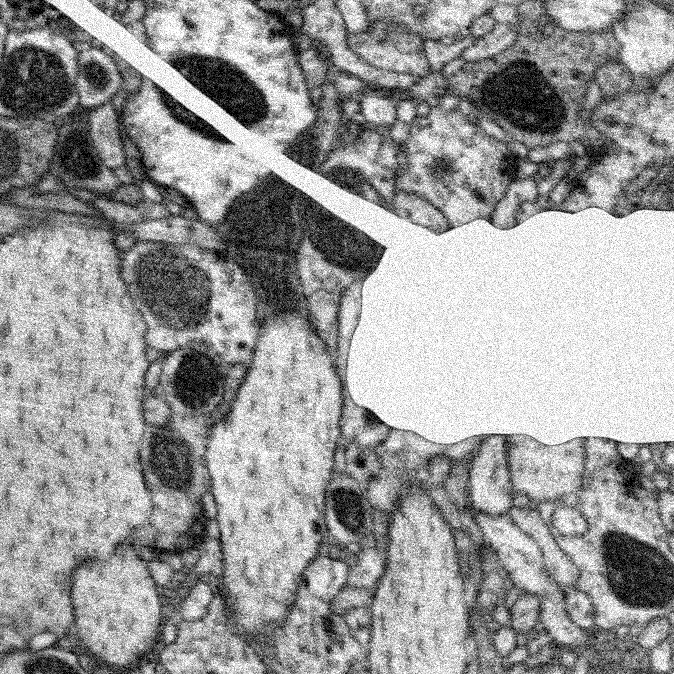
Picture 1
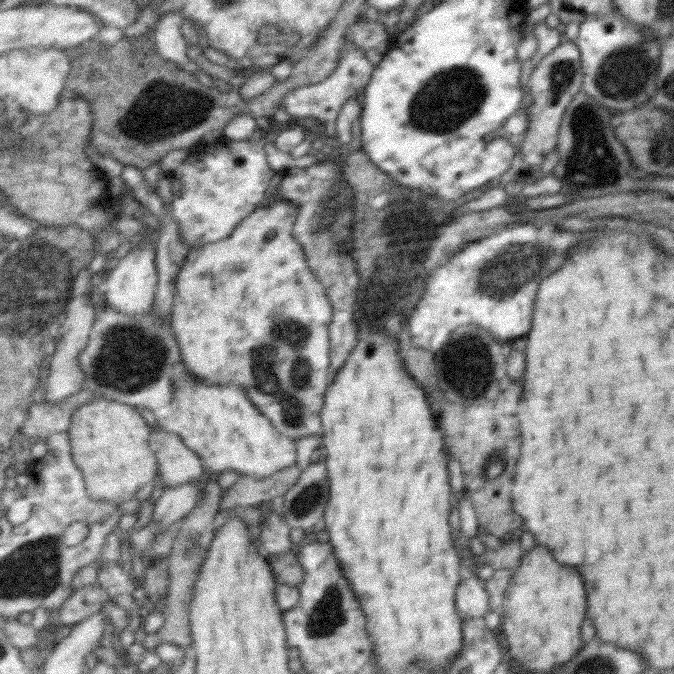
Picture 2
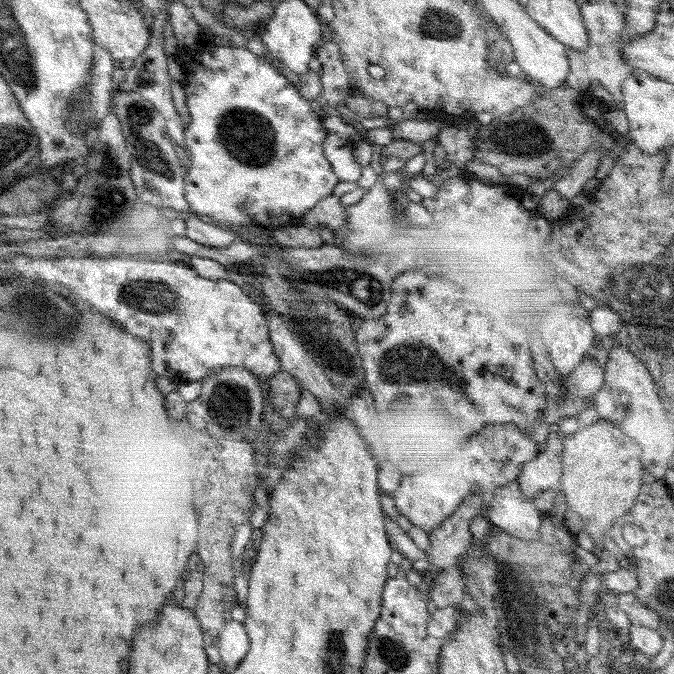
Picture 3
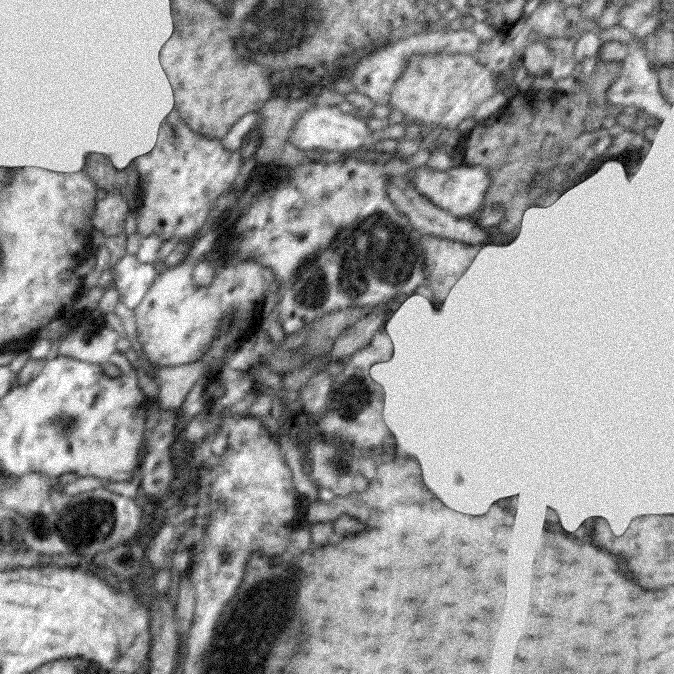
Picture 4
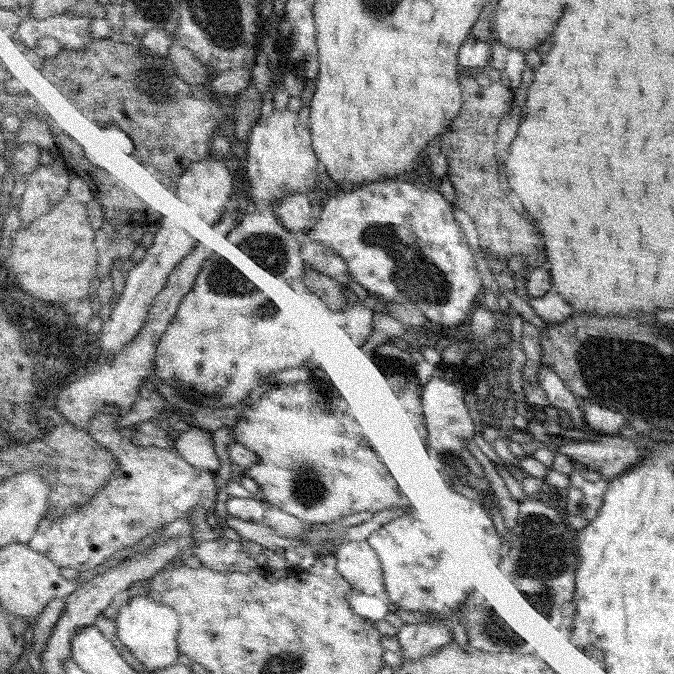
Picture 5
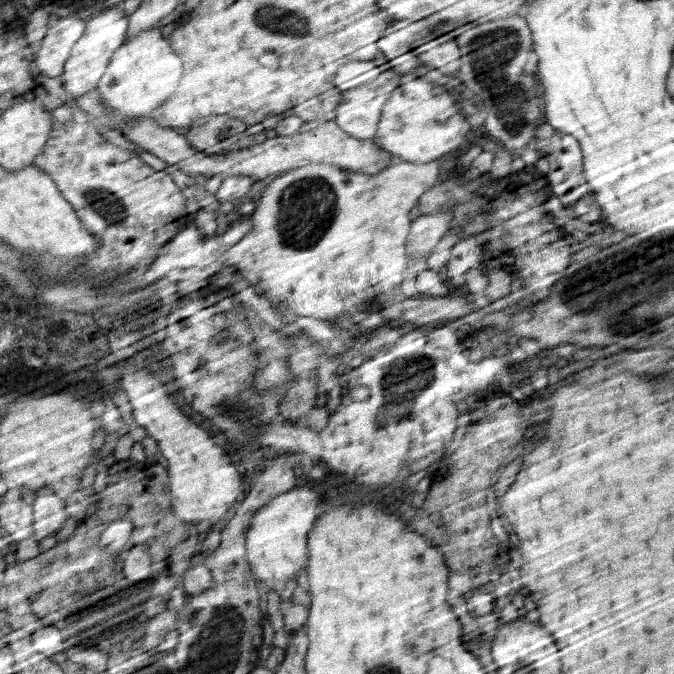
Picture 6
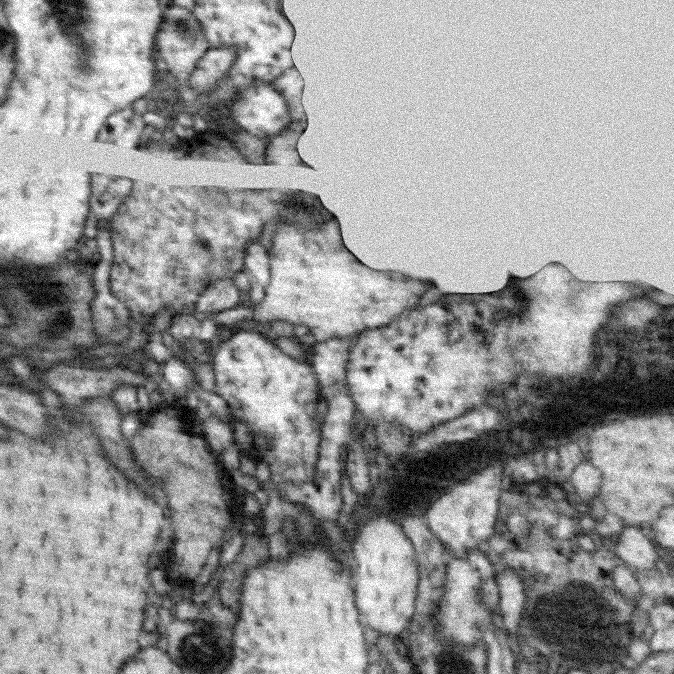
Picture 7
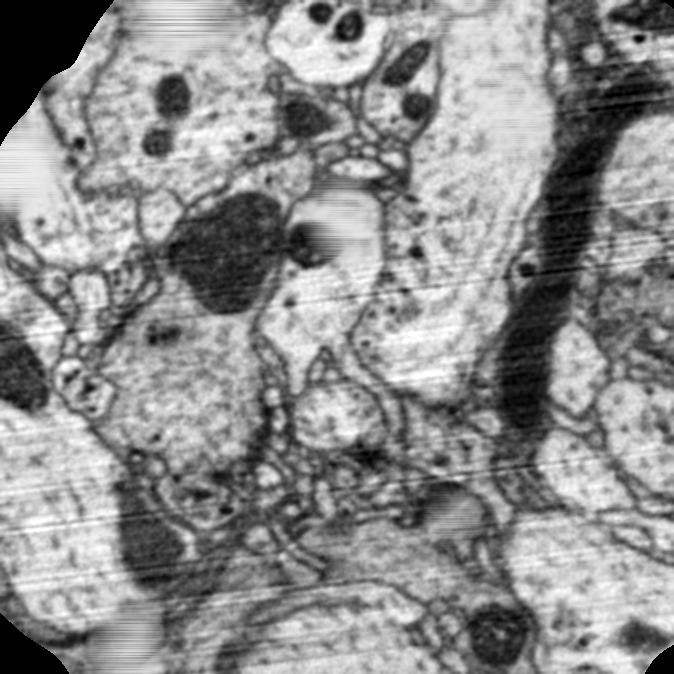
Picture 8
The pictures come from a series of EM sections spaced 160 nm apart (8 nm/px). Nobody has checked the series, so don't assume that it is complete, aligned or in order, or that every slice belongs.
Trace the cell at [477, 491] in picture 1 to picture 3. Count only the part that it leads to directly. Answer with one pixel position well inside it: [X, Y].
[542, 475]

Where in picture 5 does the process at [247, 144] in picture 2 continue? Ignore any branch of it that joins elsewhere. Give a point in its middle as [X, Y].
[153, 486]

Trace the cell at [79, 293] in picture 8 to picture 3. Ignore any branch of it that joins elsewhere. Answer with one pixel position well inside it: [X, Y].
[291, 36]

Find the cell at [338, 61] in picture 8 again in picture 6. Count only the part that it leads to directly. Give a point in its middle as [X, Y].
[143, 73]

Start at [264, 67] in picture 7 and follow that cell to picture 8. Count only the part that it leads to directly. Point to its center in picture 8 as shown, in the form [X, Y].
[66, 227]

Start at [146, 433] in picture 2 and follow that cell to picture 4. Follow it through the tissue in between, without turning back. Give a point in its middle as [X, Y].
[442, 90]

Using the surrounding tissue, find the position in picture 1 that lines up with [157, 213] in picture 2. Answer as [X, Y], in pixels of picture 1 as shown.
[527, 197]

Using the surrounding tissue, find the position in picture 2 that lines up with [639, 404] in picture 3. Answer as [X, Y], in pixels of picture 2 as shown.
[60, 380]

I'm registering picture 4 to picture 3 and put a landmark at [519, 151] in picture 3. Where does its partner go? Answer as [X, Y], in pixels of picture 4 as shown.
[103, 162]

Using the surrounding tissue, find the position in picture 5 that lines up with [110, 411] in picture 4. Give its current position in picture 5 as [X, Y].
[422, 534]

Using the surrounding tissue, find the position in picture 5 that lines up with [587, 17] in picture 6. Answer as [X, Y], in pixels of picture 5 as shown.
[610, 638]

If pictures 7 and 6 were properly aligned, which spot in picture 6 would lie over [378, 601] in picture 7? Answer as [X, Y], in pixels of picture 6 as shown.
[292, 583]

